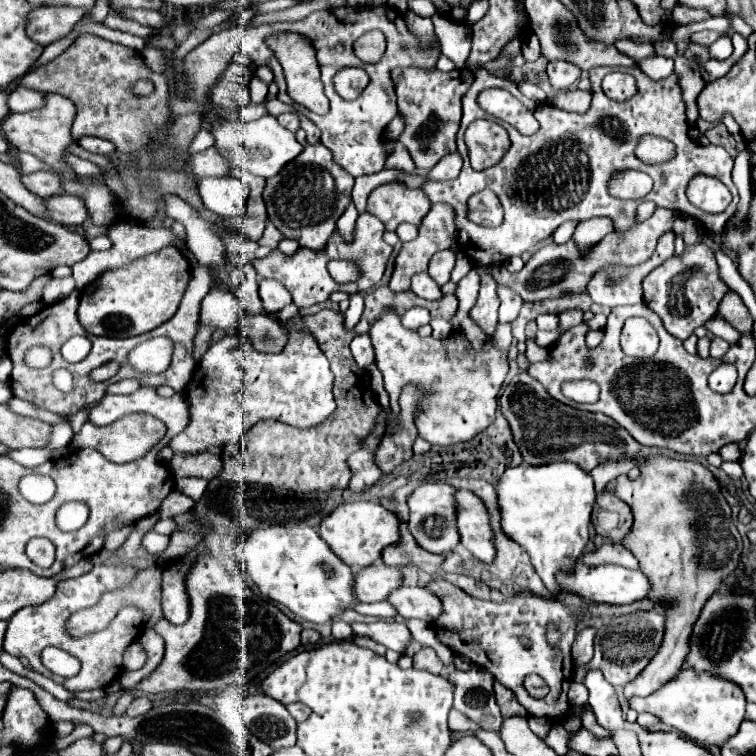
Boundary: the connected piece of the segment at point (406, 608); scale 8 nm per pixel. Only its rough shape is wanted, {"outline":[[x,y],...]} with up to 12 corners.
{"outline":[[422,586],[398,588],[388,602],[404,618],[434,622],[440,600]]}

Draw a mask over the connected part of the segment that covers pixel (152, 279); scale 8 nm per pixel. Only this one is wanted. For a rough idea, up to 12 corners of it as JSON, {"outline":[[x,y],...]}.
{"outline":[[162,248],[82,290],[78,320],[128,338],[176,314],[190,262]]}

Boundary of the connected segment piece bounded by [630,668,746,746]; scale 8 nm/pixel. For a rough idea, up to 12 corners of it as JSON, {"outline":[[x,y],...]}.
{"outline":[[680,670],[632,700],[698,744],[720,746],[744,720],[738,684]]}

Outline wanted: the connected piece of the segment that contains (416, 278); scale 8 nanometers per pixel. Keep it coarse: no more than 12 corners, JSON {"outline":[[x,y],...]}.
{"outline":[[426,272],[412,276],[410,292],[424,300],[442,298]]}

